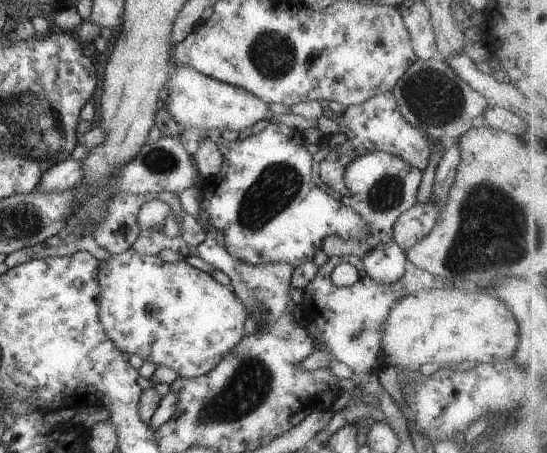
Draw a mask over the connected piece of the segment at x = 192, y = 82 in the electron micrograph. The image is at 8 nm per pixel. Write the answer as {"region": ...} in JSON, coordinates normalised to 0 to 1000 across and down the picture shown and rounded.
{"region":[[[325,143],[320,159],[313,157],[311,163],[313,174],[298,205],[302,236],[311,256],[340,285],[360,283],[378,291],[388,283],[402,283],[406,289],[439,291],[453,278],[461,283],[472,265],[488,263],[492,230],[446,196],[384,172],[353,146]]]}

